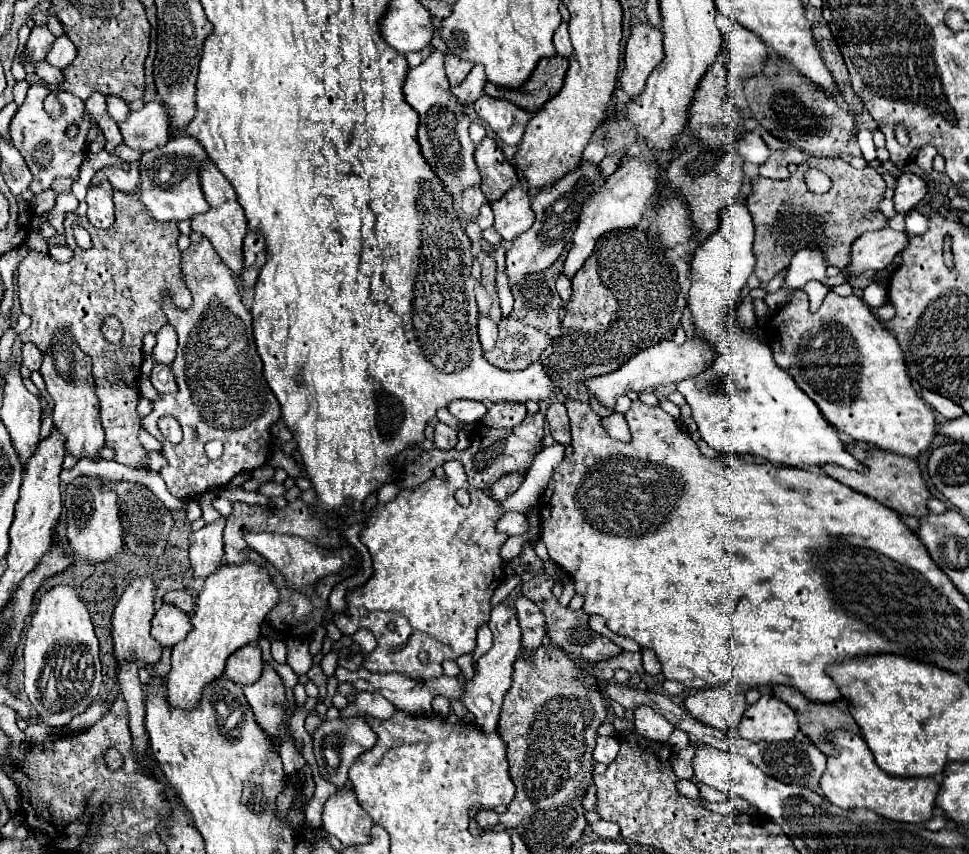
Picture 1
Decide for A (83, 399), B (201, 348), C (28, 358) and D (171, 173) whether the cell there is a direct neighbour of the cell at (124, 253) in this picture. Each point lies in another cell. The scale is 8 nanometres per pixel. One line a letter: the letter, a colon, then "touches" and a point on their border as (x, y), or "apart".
A: touches (91, 373)
B: touches (189, 291)
C: touches (34, 345)
D: touches (150, 215)

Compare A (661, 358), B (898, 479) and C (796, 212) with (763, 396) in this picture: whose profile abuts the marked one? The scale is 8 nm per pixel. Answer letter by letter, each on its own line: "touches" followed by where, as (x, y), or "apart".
A: touches (707, 366)
B: touches (846, 467)
C: touches (754, 229)

